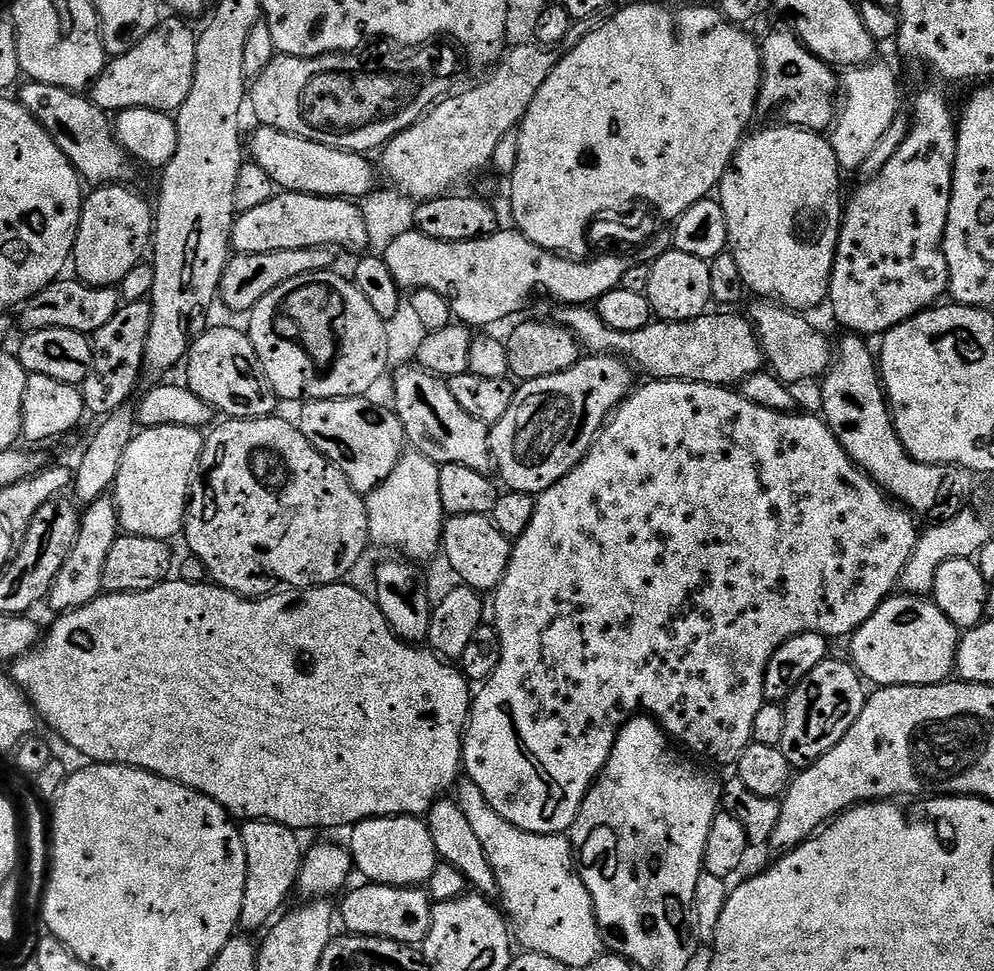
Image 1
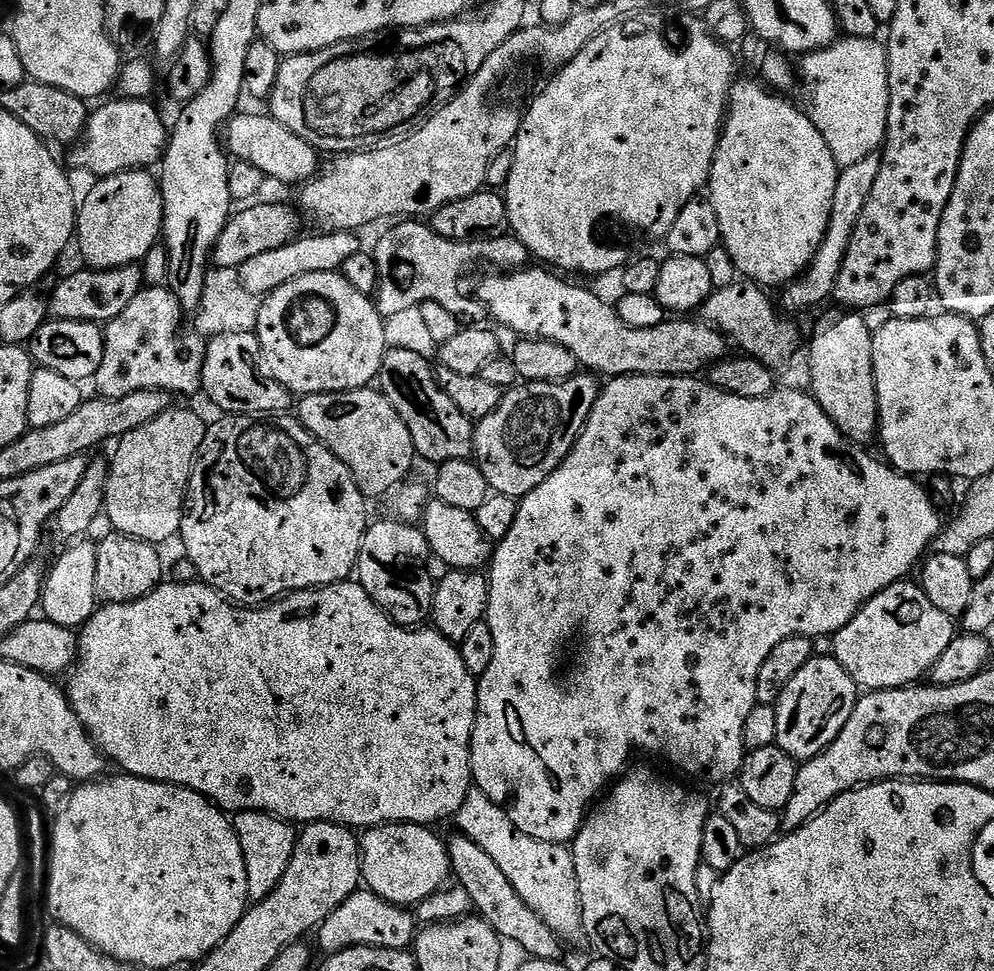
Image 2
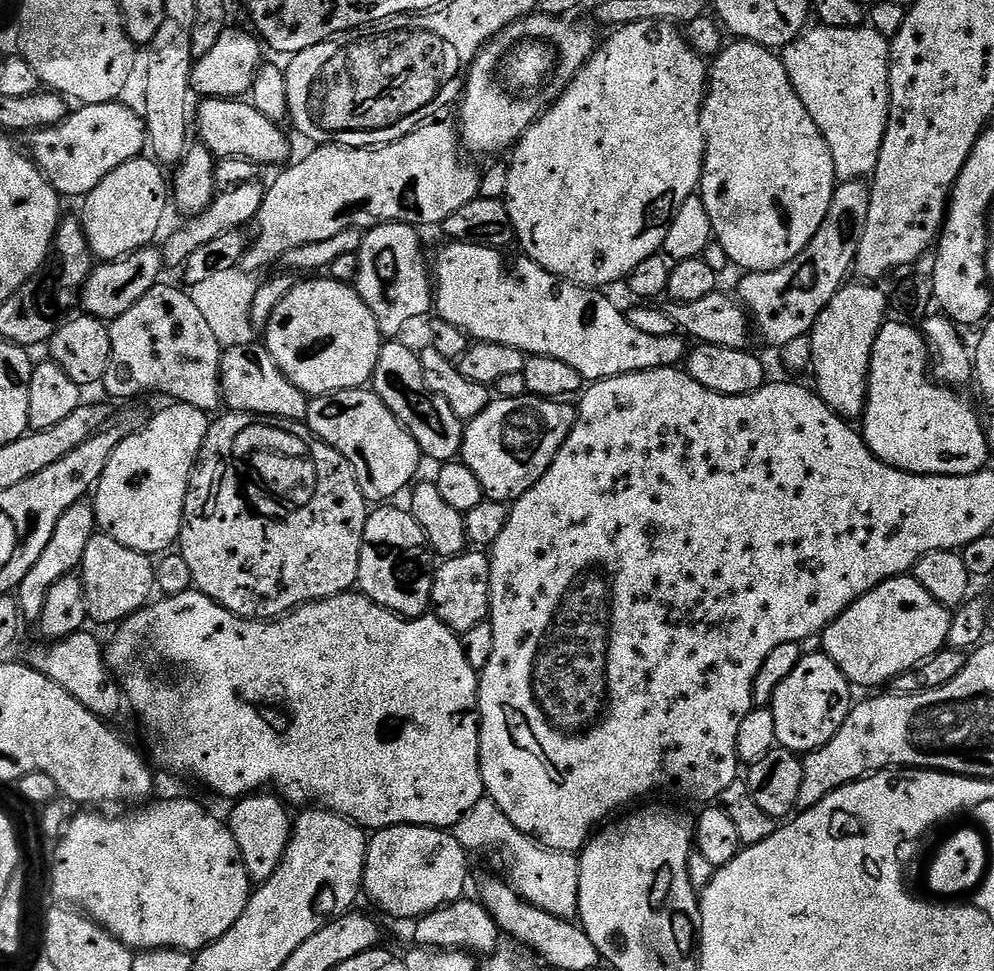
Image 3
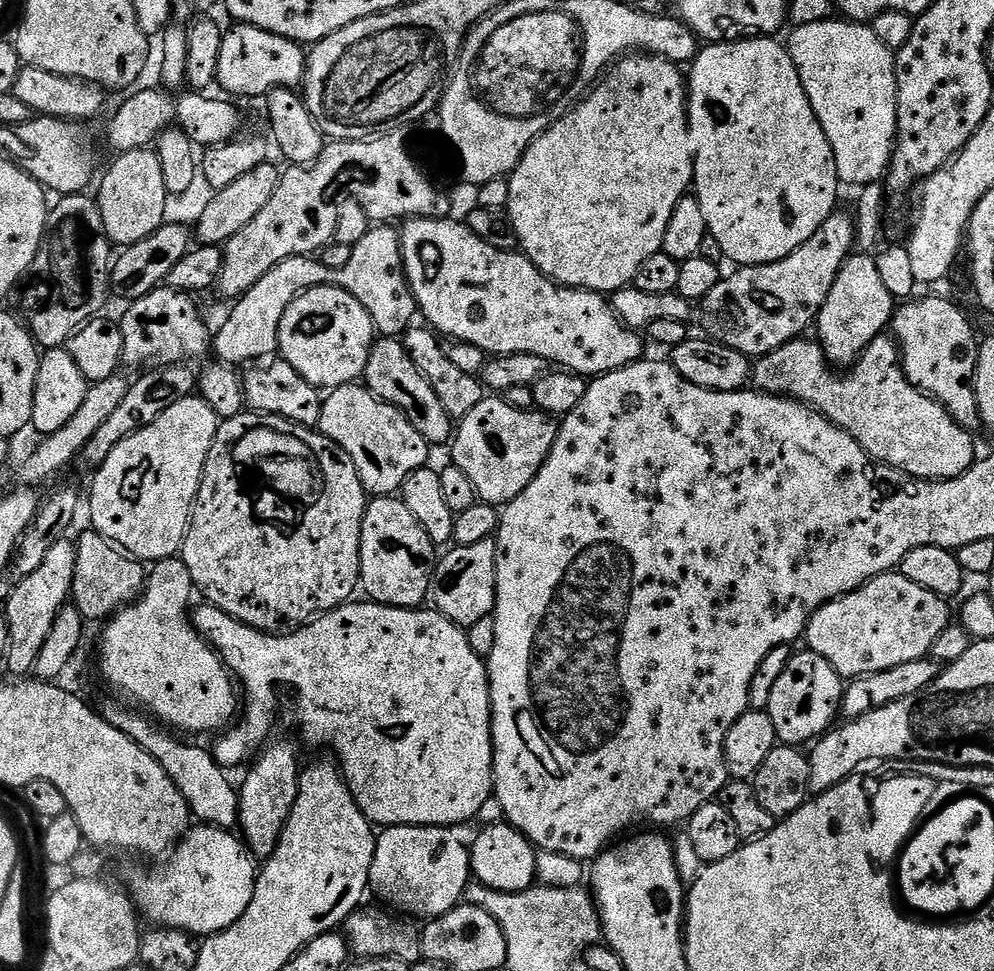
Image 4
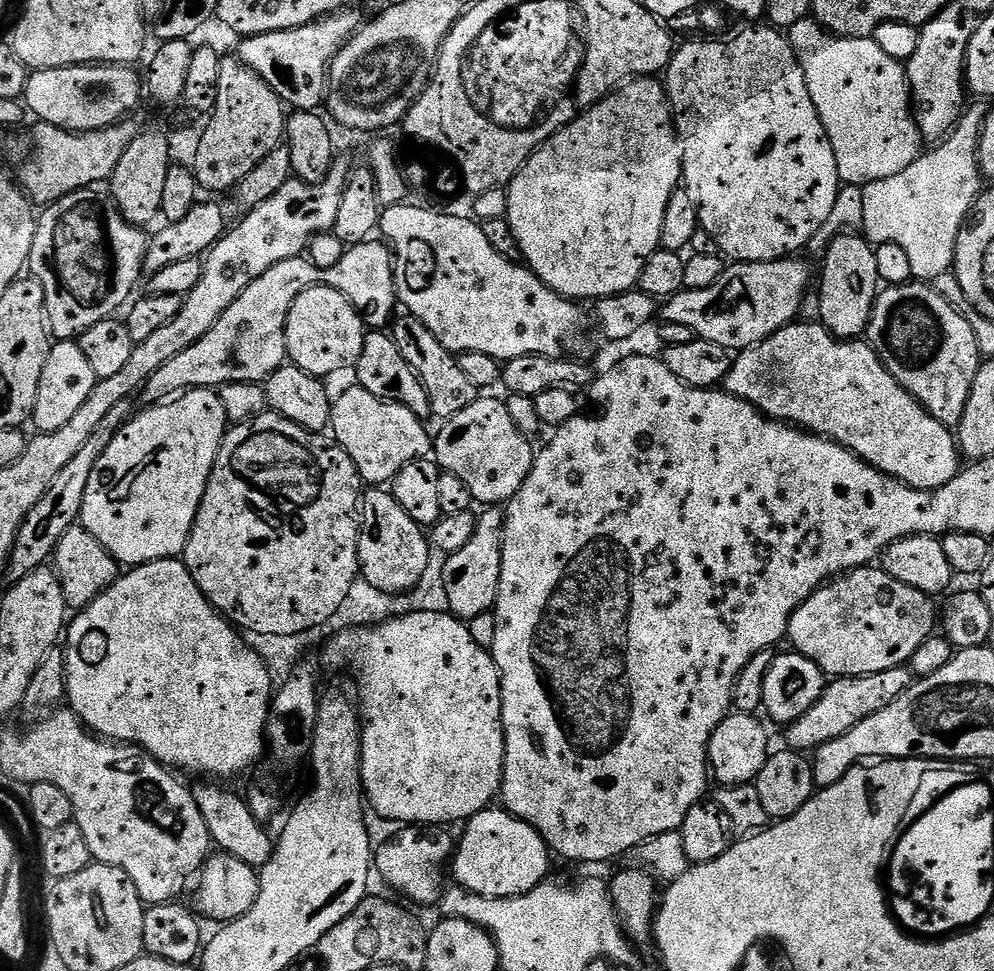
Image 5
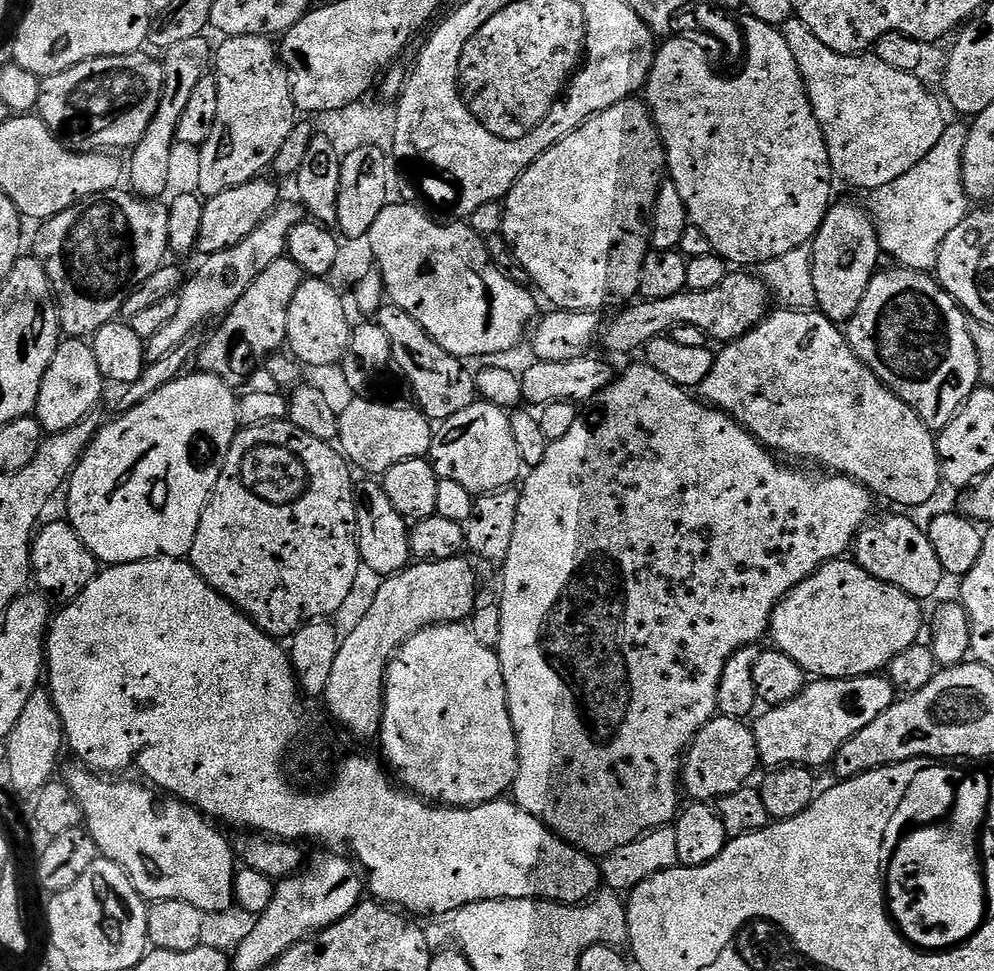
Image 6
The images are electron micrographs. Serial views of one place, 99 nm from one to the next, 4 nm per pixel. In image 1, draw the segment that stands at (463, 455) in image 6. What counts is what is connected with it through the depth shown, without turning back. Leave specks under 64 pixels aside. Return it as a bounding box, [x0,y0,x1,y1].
[488,354,634,497]

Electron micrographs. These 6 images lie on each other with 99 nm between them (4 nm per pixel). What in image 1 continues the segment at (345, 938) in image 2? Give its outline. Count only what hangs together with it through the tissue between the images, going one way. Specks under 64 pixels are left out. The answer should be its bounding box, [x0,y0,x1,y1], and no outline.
[338,882,433,946]

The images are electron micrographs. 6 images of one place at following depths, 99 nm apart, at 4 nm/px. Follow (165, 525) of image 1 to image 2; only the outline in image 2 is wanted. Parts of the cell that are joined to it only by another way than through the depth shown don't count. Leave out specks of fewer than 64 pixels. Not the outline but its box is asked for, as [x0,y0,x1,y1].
[104,406,206,546]

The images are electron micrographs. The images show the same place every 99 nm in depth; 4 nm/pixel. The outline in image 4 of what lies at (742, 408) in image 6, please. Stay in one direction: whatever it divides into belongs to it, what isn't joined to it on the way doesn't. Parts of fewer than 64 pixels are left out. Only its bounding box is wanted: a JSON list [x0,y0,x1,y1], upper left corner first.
[751,334,978,480]

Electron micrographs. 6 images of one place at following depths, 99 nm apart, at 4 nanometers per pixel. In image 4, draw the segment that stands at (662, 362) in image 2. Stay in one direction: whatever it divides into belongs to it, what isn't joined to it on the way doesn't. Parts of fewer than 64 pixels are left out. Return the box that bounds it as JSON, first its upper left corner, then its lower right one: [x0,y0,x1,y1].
[399,218,645,378]

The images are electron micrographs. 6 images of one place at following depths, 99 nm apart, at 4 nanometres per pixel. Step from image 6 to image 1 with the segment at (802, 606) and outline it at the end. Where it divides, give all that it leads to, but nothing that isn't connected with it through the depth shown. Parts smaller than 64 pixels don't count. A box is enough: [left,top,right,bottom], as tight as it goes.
[850,594,961,686]

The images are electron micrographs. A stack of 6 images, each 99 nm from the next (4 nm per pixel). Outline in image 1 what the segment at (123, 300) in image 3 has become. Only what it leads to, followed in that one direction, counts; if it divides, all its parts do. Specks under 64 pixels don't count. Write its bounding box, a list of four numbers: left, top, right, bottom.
[18,278,121,334]

